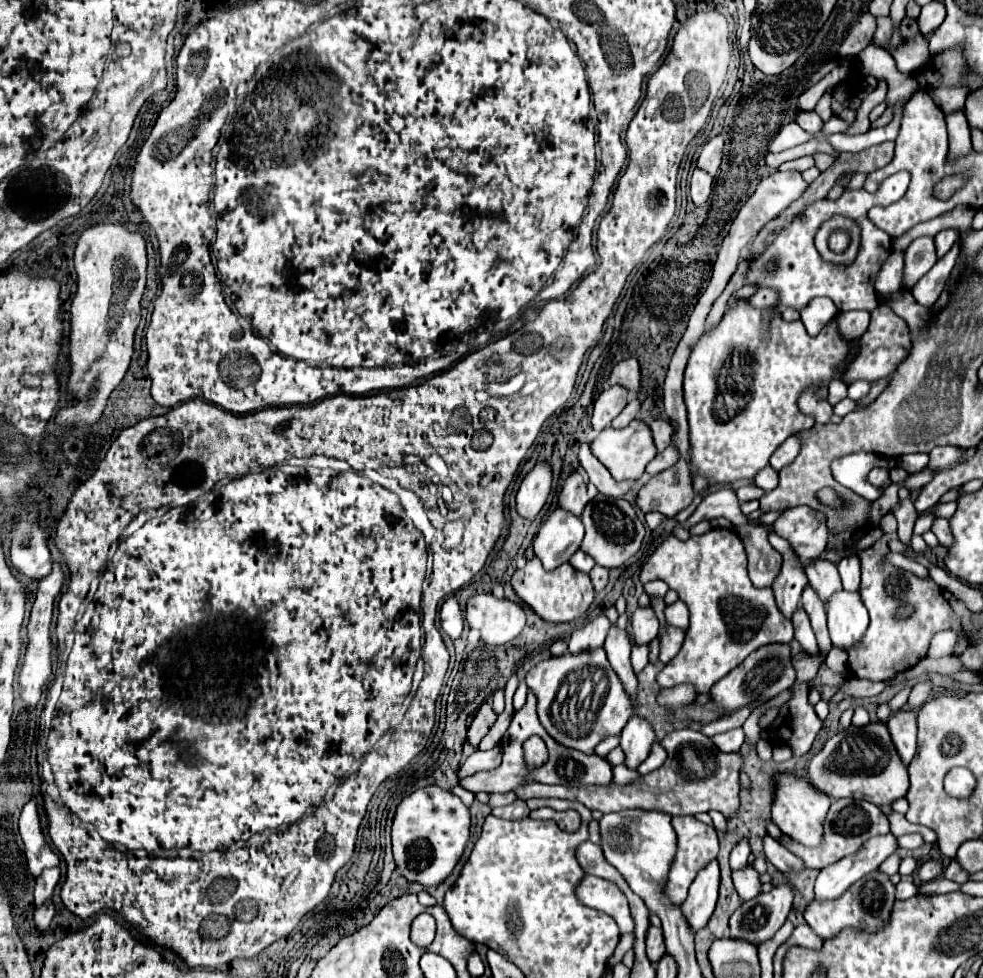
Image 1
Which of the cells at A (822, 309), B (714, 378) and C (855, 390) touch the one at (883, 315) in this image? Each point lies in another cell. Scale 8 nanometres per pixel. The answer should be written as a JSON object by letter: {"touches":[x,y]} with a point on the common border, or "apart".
{"A":"apart","B":{"touches":[846,364]},"C":{"touches":[860,379]}}

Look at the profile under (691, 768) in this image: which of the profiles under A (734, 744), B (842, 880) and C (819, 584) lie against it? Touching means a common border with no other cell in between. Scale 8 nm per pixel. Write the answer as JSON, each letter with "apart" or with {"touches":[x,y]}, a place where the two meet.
{"A":{"touches":[719,749]},"B":"apart","C":"apart"}

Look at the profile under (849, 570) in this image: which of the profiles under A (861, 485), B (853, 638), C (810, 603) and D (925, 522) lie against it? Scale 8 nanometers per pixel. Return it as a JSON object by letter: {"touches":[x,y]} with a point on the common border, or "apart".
{"A":"apart","B":{"touches":[850,591]},"C":"apart","D":"apart"}

